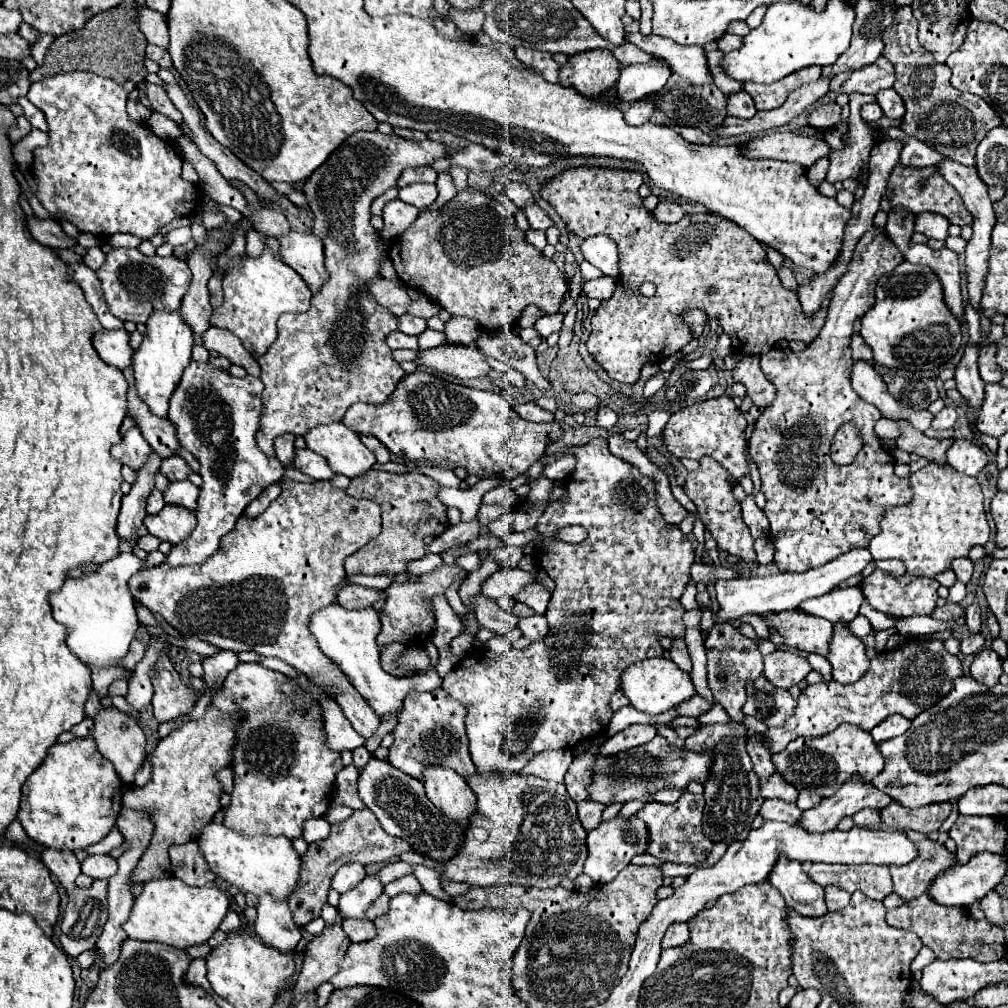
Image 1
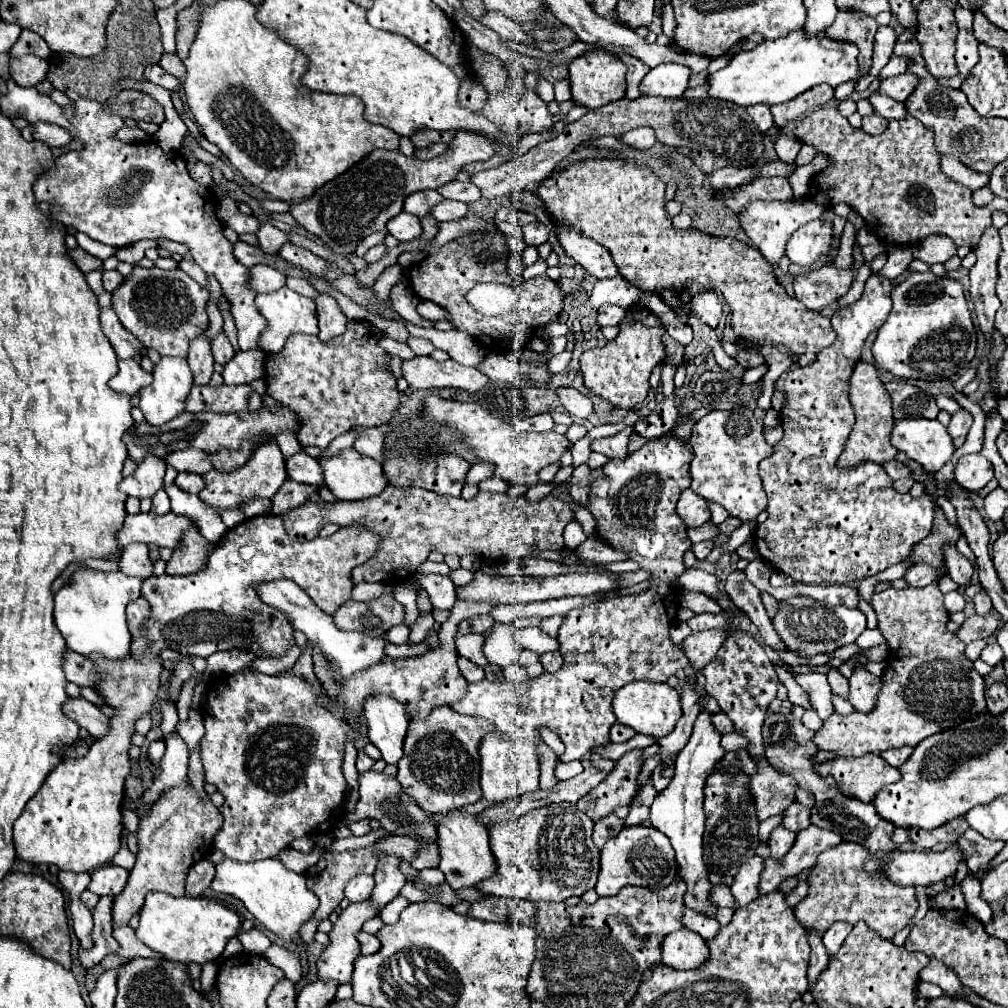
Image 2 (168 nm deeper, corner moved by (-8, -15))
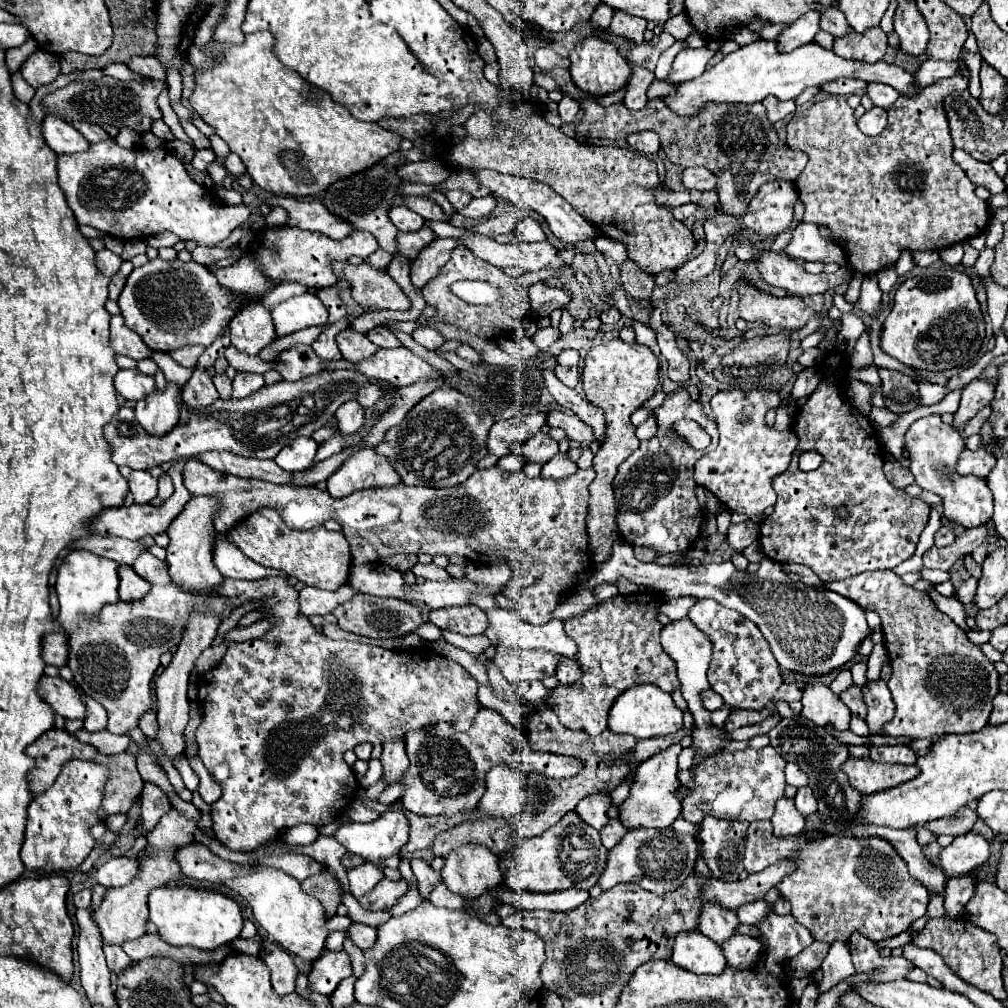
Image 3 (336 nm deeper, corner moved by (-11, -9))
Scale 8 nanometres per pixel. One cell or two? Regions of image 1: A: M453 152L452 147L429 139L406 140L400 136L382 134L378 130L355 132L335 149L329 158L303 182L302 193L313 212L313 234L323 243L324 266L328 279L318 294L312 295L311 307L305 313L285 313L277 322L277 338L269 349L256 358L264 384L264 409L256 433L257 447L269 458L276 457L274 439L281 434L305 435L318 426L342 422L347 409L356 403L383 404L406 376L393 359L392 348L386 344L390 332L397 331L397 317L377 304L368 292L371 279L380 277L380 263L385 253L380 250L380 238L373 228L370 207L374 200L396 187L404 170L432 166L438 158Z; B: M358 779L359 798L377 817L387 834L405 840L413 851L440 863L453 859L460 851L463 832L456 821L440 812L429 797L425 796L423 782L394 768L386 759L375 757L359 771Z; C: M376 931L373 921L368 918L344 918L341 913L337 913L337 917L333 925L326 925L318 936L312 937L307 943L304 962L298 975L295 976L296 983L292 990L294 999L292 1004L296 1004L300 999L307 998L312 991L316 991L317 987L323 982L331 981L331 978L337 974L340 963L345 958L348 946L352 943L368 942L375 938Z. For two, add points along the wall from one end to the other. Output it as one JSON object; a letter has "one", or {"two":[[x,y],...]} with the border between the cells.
{"A":"one","B":"one","C":{"two":[[344,918],[341,922],[341,928],[351,943]]}}

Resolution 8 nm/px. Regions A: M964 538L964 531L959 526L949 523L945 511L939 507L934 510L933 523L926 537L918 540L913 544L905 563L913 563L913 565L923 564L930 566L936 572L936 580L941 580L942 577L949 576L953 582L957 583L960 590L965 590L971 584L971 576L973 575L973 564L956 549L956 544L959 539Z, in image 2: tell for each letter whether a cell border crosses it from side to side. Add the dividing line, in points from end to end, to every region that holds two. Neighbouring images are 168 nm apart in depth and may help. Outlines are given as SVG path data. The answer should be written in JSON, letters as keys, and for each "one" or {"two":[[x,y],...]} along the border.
{"A":{"two":[[955,546],[949,545],[943,551],[947,575]]}}

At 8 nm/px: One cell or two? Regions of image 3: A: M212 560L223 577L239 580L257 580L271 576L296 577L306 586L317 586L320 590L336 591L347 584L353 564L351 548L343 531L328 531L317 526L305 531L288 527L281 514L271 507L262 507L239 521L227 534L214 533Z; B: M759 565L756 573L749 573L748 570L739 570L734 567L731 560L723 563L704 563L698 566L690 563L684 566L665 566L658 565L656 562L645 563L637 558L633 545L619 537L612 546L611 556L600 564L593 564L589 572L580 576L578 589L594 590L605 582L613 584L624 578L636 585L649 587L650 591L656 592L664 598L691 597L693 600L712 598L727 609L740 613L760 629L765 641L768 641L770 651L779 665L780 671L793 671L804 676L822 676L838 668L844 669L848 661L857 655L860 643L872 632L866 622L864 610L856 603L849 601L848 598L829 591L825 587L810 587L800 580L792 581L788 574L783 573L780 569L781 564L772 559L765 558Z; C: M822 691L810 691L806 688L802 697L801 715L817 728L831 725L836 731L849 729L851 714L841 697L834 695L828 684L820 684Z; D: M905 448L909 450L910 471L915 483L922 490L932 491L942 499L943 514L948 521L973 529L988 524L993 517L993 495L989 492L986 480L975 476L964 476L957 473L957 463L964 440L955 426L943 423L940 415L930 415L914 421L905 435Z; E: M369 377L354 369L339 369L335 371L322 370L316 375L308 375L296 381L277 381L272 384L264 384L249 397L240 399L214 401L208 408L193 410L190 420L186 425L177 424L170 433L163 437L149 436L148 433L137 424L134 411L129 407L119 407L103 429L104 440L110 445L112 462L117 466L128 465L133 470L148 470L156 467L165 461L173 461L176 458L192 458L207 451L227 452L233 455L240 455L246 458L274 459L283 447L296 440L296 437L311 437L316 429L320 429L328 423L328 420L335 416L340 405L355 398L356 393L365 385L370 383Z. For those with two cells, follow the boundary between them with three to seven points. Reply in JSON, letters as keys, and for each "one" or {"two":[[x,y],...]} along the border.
{"A":{"two":[[227,534],[227,537],[254,561],[269,568],[281,569],[287,576]]},"B":"one","C":"one","D":"one","E":"one"}

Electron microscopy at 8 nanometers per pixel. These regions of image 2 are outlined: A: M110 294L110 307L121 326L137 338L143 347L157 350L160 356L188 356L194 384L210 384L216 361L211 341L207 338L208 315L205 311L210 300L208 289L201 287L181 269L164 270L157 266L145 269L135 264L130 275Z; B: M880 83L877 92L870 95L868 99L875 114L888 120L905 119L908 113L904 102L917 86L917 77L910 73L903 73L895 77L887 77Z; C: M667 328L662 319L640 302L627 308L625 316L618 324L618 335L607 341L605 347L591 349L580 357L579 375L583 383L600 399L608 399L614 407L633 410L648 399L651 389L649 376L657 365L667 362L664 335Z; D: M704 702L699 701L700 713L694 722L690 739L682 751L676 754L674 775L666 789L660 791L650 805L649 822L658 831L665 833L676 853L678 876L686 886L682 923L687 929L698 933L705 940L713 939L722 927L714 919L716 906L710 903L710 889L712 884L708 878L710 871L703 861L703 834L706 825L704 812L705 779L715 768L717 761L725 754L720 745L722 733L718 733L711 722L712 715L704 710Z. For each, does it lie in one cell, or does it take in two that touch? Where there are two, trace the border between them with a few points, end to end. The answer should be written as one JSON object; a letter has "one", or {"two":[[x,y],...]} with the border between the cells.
{"A":{"two":[[206,327],[189,342],[188,355]]},"B":{"two":[[876,93],[887,94],[903,102]]},"C":"one","D":{"two":[[686,907],[688,906],[713,919]]}}

